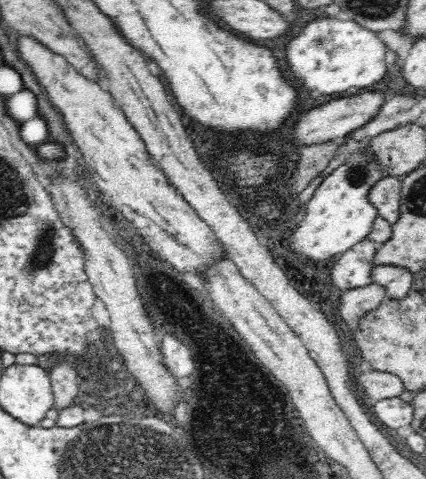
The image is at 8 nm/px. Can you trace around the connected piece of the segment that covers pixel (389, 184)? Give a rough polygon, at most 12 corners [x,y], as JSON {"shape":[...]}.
{"shape":[[401,177],[378,179],[367,199],[379,217],[396,223],[401,213]]}

